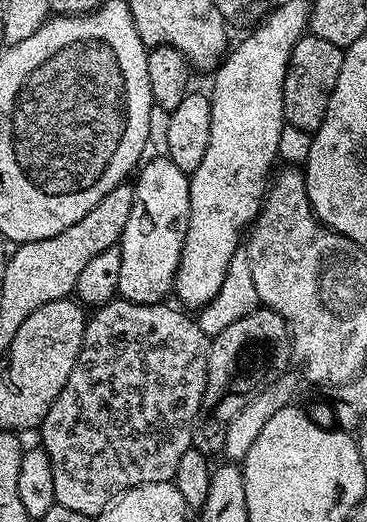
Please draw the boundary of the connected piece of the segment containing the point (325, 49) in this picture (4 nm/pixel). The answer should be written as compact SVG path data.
M303 35L298 39L283 79L283 111L288 124L309 134L317 132L327 115L327 103L331 103L335 83L339 83L339 67L343 67L344 58L345 50L335 43L327 43L327 39L312 35Z

